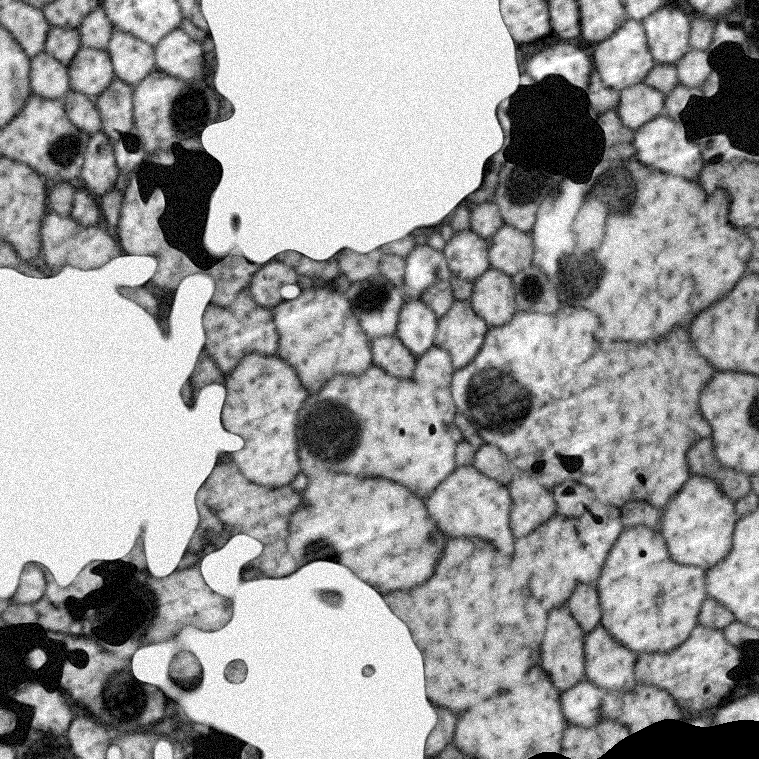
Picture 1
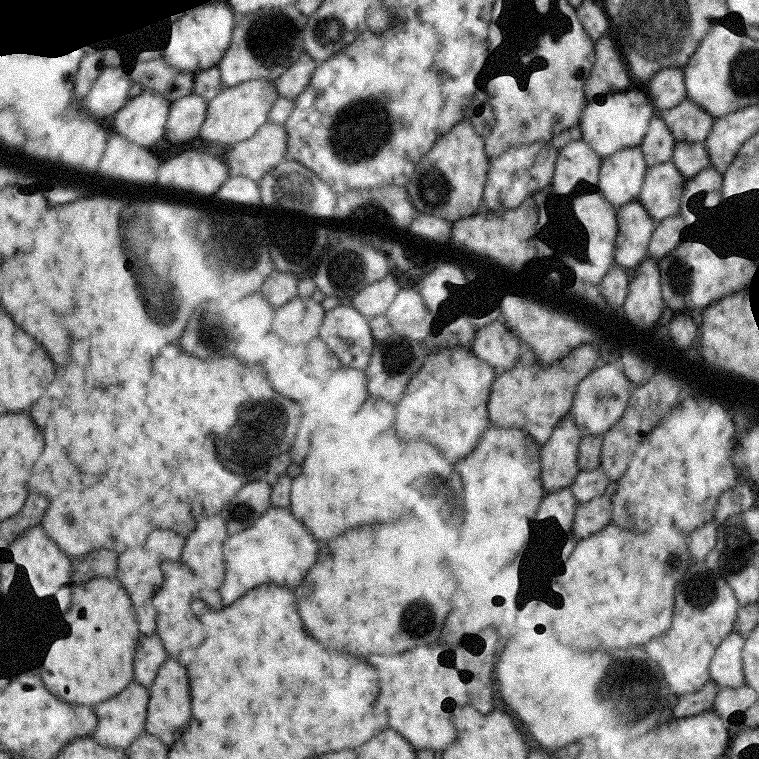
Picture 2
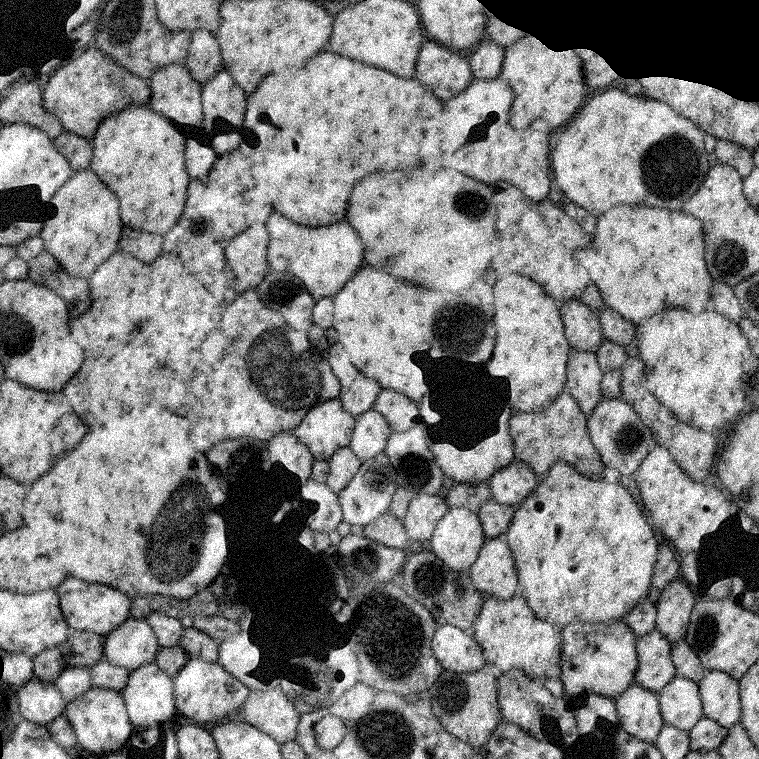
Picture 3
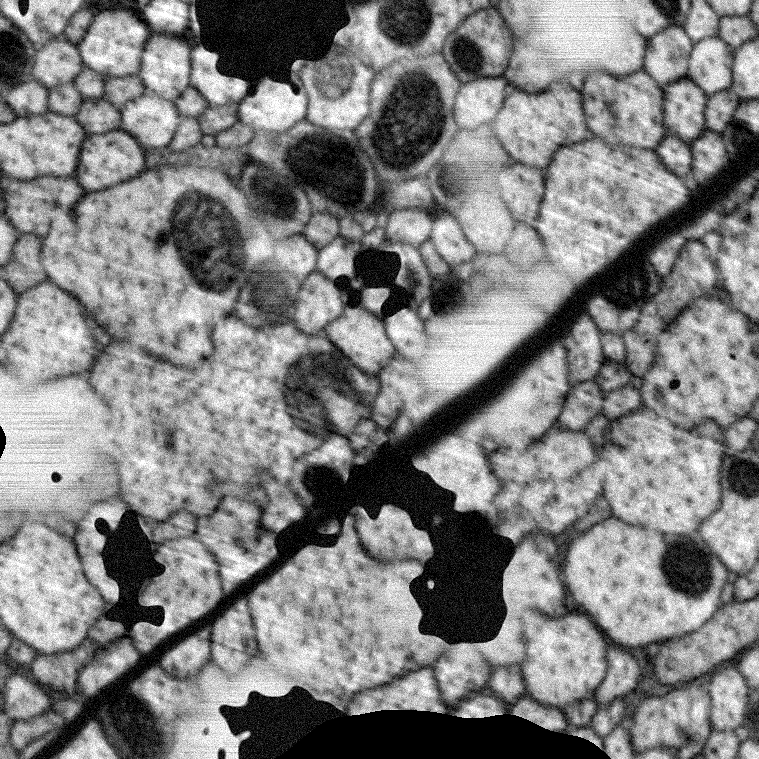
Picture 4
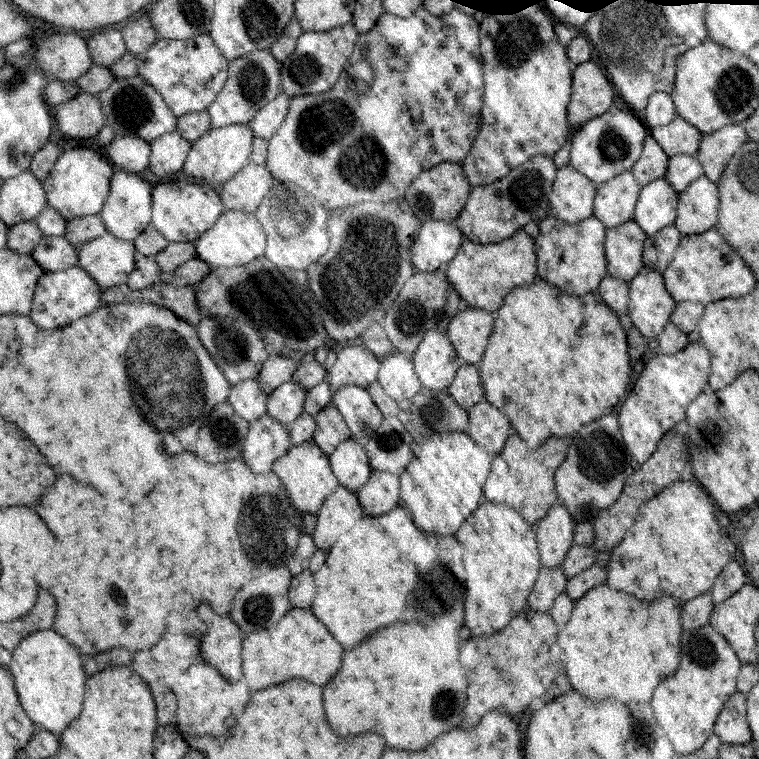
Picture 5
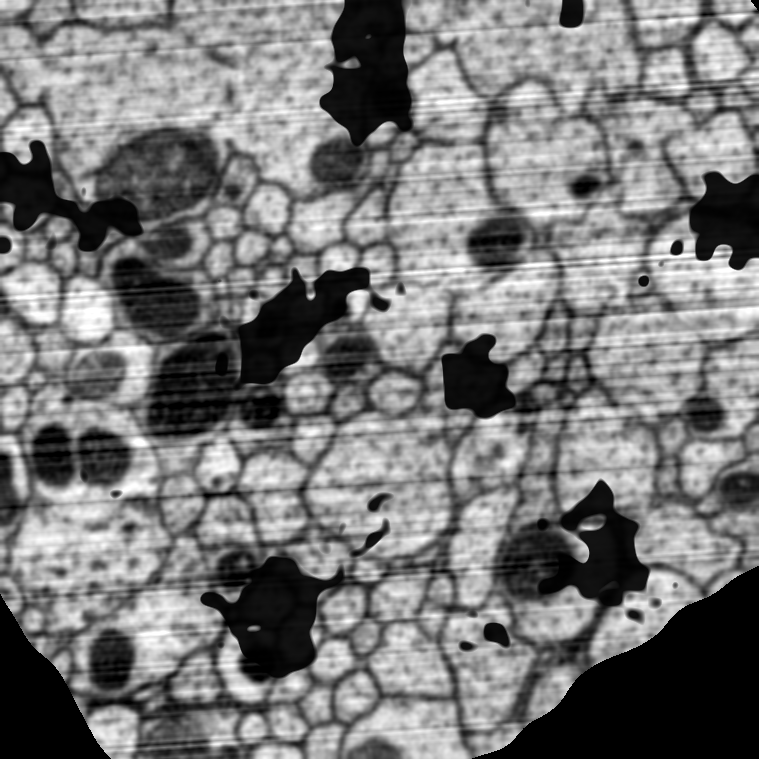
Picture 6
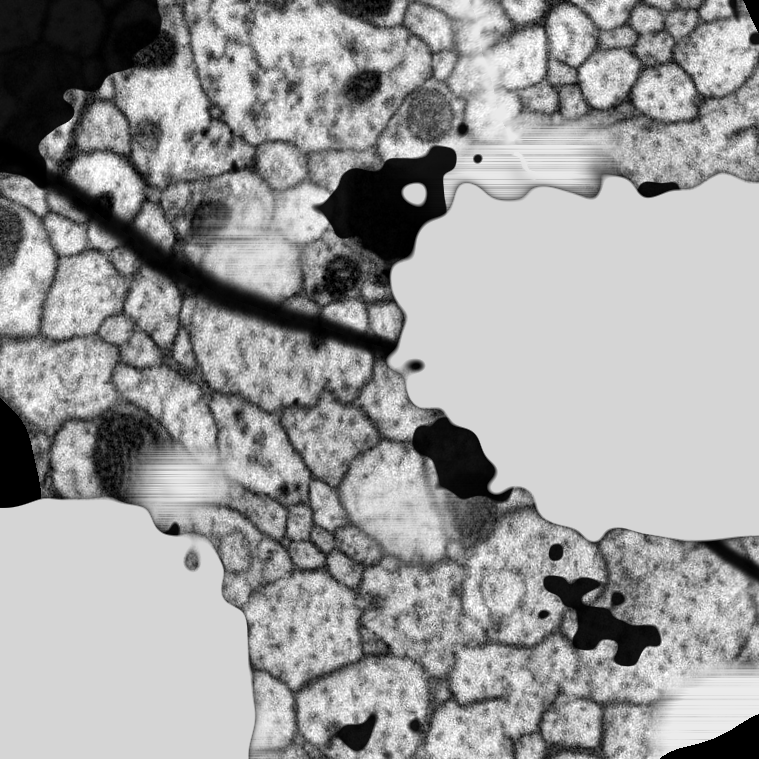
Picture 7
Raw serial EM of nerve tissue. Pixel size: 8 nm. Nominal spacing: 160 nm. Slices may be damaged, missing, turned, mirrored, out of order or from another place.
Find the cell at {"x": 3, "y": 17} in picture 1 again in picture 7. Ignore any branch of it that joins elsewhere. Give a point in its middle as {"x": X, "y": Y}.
{"x": 27, "y": 189}

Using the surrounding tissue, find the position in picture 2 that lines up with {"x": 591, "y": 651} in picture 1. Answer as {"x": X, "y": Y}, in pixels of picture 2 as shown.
{"x": 150, "y": 701}

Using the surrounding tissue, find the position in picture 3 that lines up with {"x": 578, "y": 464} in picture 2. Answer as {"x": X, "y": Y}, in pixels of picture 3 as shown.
{"x": 605, "y": 381}

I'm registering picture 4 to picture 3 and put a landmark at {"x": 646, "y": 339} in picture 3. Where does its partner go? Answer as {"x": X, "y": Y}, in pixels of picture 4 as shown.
{"x": 660, "y": 388}

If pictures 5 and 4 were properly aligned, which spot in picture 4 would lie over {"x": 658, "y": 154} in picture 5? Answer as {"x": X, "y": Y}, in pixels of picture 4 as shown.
{"x": 704, "y": 17}

